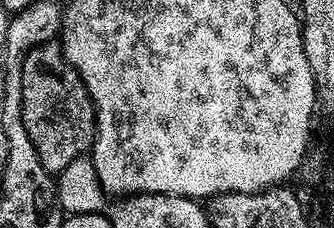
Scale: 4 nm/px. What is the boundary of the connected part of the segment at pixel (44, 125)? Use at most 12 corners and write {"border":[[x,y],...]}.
{"border":[[62,43],[21,70],[23,121],[52,174],[90,153],[95,107]]}

